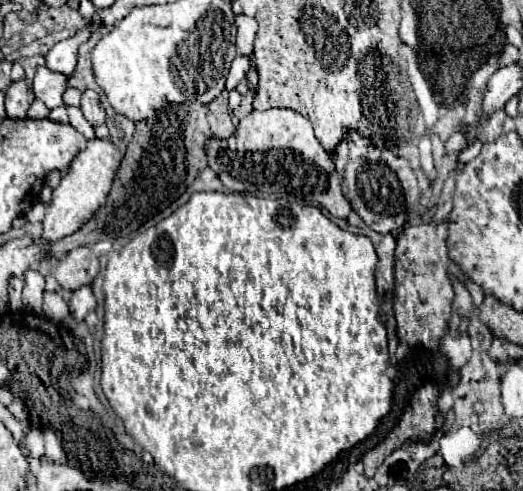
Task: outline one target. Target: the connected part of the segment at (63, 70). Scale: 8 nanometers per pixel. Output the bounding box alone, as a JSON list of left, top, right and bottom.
[46,26,102,74]

